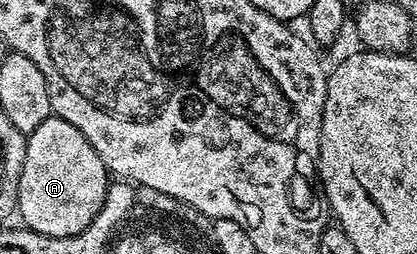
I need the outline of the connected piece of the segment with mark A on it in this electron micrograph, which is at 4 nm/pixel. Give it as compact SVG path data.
M57 117L44 120L26 141L17 214L31 231L48 237L77 237L100 213L106 200L108 172L76 125Z

